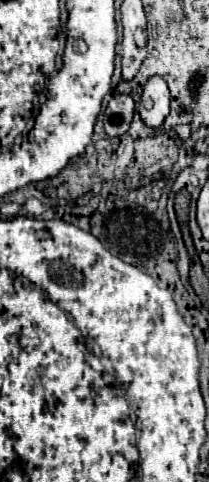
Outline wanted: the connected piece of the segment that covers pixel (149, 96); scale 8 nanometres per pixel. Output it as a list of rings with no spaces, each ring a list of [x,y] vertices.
[[[150,77],[148,83],[144,85],[142,99],[140,99],[140,105],[138,105],[142,121],[148,127],[156,129],[168,117],[168,109],[170,109],[168,85],[164,83],[162,77]]]

